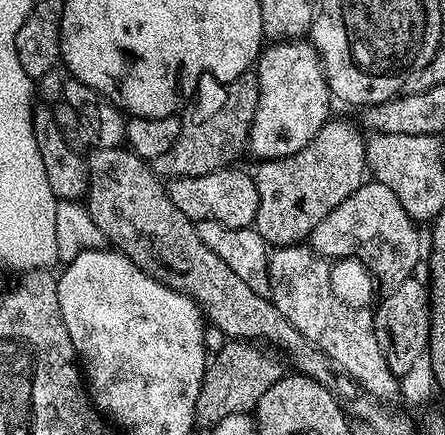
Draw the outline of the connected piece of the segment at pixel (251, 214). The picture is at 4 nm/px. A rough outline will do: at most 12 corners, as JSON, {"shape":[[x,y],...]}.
{"shape":[[240,167],[173,177],[170,203],[195,223],[255,226],[258,187]]}

